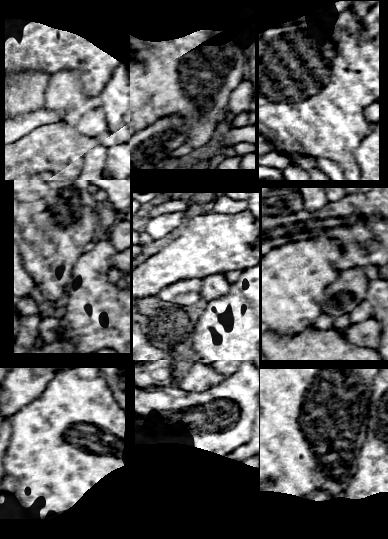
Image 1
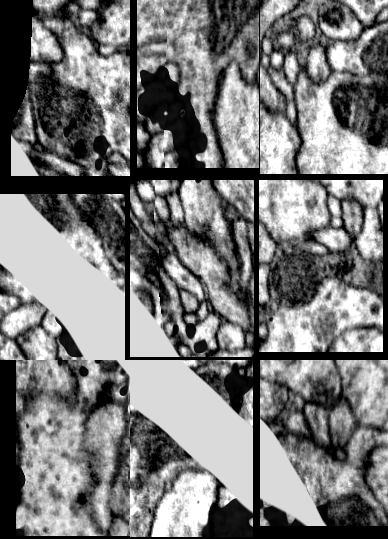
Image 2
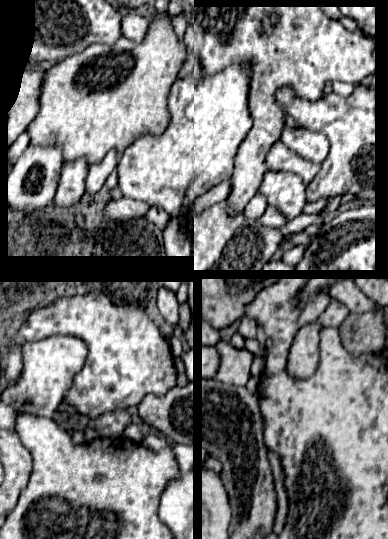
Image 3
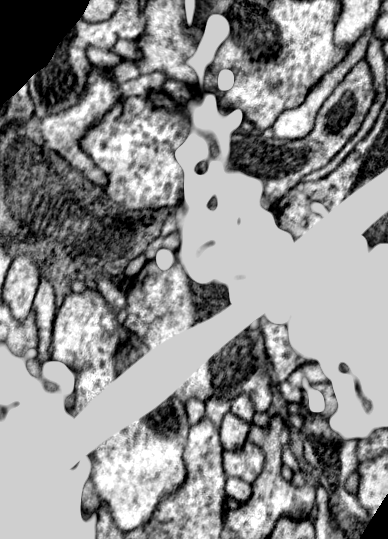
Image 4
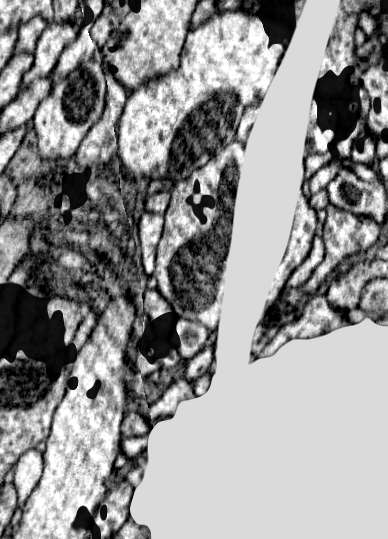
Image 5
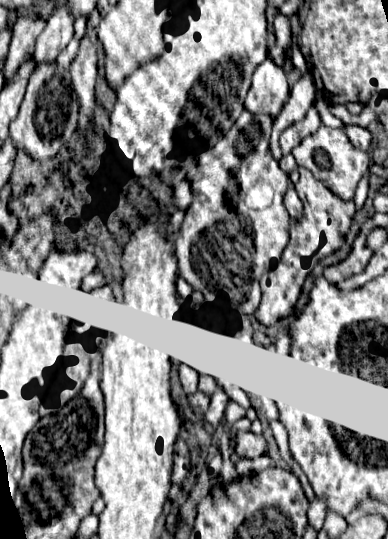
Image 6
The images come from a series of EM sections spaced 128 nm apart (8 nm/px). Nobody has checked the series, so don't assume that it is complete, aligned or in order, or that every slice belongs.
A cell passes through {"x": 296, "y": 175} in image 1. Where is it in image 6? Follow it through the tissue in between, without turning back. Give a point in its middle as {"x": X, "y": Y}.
{"x": 330, "y": 157}

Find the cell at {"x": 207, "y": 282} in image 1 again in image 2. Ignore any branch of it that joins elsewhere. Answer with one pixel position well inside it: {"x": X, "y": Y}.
{"x": 263, "y": 248}

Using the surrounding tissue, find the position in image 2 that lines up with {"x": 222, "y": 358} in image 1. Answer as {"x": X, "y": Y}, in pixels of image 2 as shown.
{"x": 324, "y": 229}

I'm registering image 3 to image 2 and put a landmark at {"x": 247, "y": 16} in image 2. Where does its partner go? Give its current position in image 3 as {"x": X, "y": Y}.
{"x": 211, "y": 32}

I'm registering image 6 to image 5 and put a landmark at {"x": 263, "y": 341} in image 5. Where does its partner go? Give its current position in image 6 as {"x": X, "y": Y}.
{"x": 276, "y": 312}

